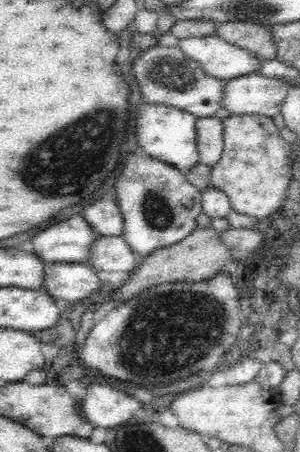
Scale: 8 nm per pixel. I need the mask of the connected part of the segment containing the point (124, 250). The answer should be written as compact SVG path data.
M120 235L101 236L90 245L86 263L98 272L130 272L138 266L138 255Z

